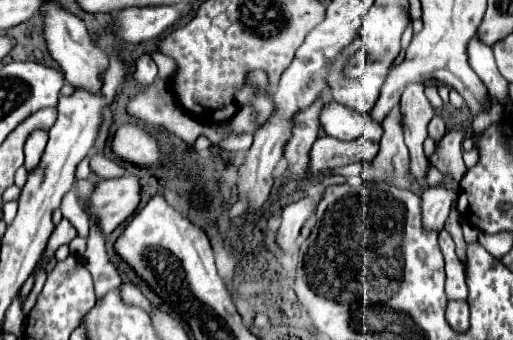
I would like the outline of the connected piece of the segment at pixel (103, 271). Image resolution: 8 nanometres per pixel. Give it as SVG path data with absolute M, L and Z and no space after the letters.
M90 220L90 228L92 230L88 236L88 248L84 252L82 264L94 276L96 300L102 300L110 290L116 290L122 284L122 278L108 260L108 254L104 250L104 236L100 236L100 232L96 230L96 220Z

